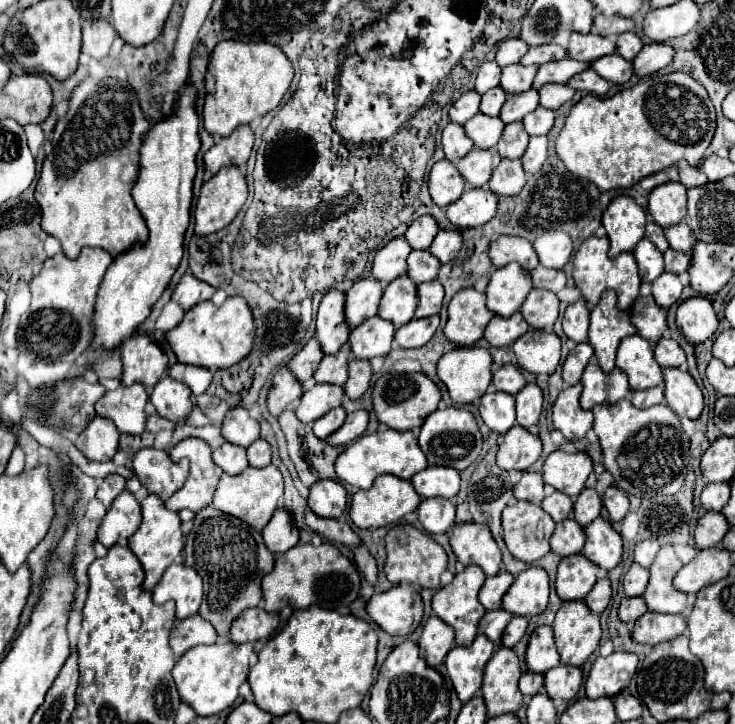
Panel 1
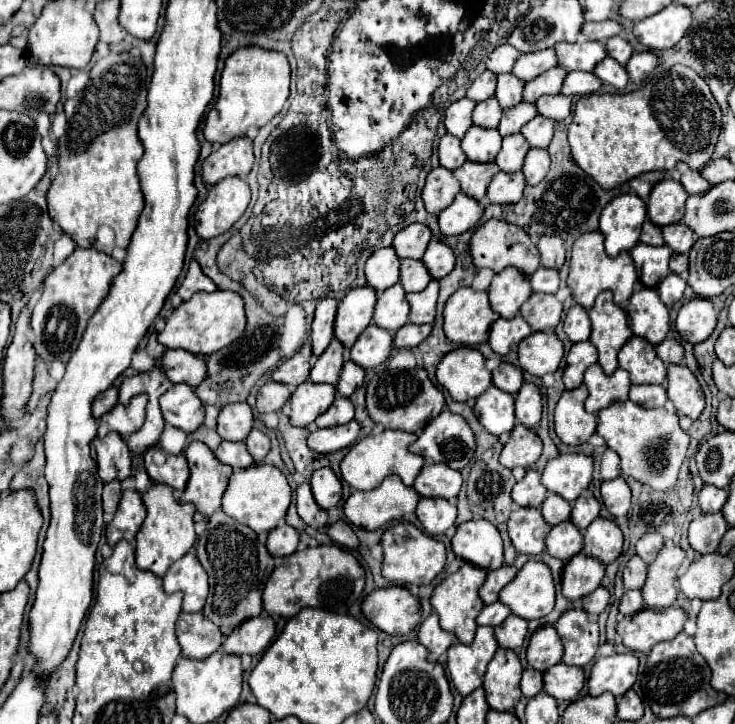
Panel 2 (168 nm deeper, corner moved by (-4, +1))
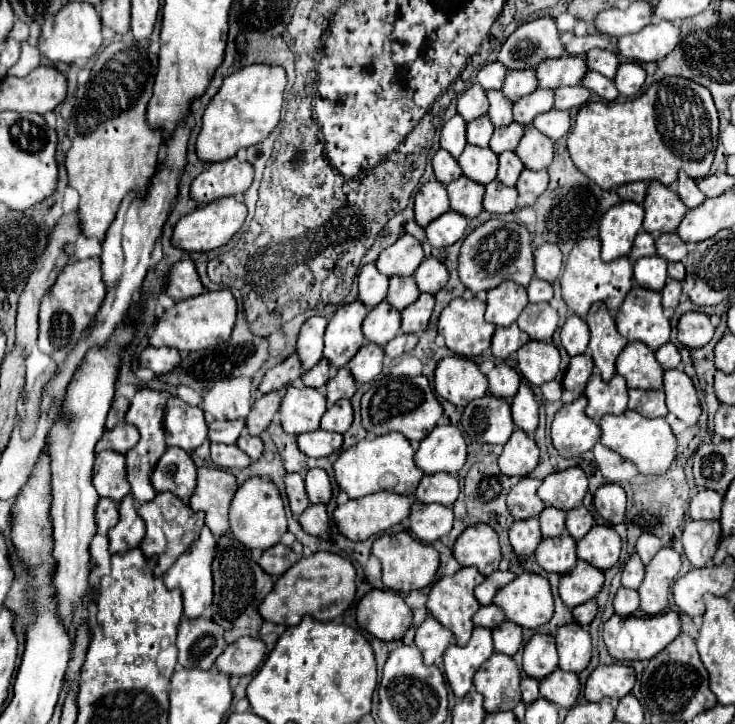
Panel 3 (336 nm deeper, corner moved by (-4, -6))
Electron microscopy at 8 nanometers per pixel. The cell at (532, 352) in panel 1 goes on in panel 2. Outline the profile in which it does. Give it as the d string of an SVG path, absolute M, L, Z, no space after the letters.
M533 332L519 344L519 364L533 376L545 376L559 368L563 352L563 342L555 332Z

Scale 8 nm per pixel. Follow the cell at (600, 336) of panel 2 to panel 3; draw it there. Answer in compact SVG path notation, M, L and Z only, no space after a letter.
M593 303L585 321L591 331L587 349L595 361L599 375L609 381L615 375L615 359L627 345L627 339L617 331L613 317L603 303Z

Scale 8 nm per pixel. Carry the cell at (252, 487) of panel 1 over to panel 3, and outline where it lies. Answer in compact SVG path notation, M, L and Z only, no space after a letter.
M253 477L237 489L233 503L231 503L231 509L229 509L229 517L231 517L233 537L239 543L243 543L247 549L265 551L265 549L277 545L279 537L287 531L287 517L285 517L283 499L271 481L261 479L261 477Z

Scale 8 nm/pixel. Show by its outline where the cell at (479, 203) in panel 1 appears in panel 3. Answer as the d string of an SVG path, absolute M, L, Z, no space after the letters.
M447 211L425 227L425 235L431 247L449 247L465 235L465 227L467 219L463 215Z

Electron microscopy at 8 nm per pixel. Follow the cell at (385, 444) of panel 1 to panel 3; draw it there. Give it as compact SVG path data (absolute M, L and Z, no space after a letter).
M387 433L383 437L359 441L357 445L345 449L337 457L333 471L335 471L335 479L337 479L339 487L351 499L365 497L365 495L379 493L379 491L413 495L421 477L423 477L423 471L417 469L417 465L413 463L413 449L401 433Z

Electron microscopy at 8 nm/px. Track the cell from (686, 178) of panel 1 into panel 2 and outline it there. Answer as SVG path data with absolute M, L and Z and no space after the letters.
M679 162L679 164L677 164L677 170L679 170L679 174L681 174L679 182L681 182L683 188L687 190L687 194L703 194L703 192L707 192L707 190L711 188L711 184L709 184L699 172L691 170L685 162Z

